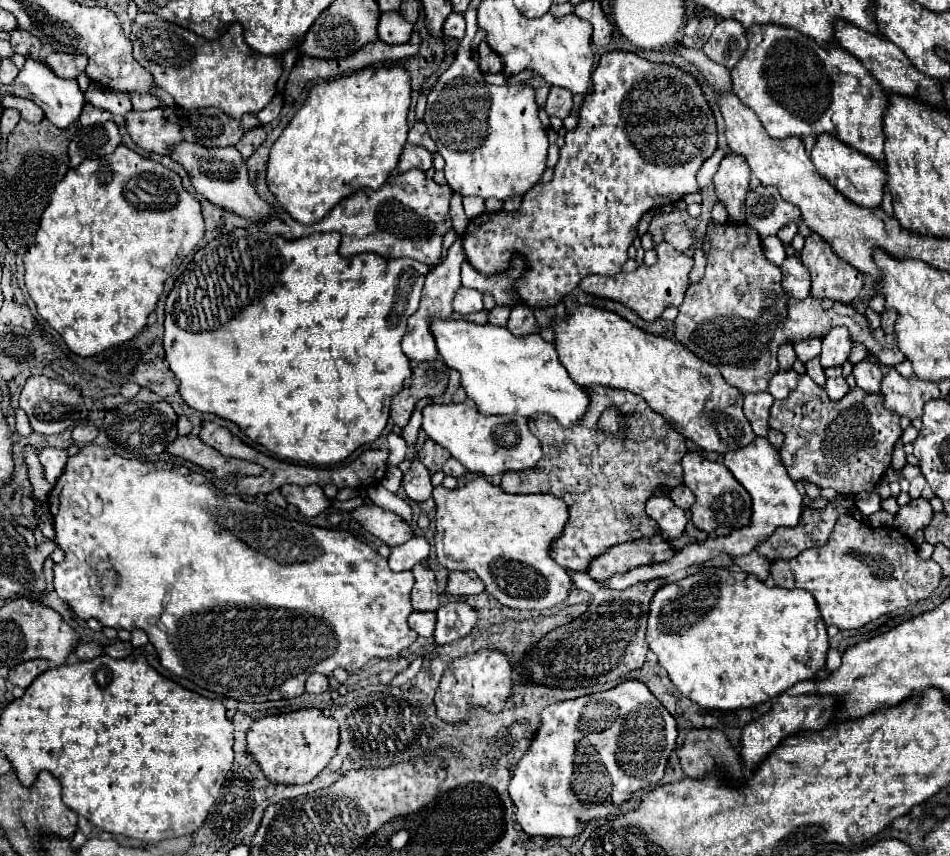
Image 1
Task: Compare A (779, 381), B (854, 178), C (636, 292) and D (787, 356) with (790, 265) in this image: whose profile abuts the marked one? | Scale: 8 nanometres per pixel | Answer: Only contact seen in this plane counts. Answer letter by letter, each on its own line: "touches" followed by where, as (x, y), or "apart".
A: apart
B: apart
C: apart
D: apart

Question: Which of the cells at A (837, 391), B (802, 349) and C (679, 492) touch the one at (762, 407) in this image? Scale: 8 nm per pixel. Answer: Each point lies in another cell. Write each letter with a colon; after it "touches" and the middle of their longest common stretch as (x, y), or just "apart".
A: apart
B: apart
C: apart

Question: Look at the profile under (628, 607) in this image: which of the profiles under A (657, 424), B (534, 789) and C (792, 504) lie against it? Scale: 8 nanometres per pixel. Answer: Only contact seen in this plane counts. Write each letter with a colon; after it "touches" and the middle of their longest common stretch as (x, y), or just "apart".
A: touches (578, 570)
B: touches (622, 679)
C: touches (631, 586)

